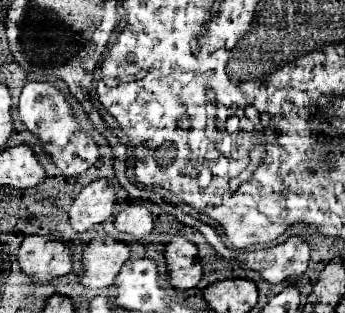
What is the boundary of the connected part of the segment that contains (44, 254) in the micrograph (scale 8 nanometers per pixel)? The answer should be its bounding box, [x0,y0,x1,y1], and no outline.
[18,236,72,284]

